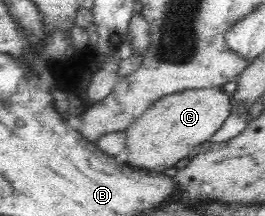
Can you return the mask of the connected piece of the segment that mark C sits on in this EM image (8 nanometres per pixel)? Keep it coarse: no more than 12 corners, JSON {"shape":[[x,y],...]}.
{"shape":[[221,88],[168,95],[125,131],[130,166],[188,160],[230,114]]}

